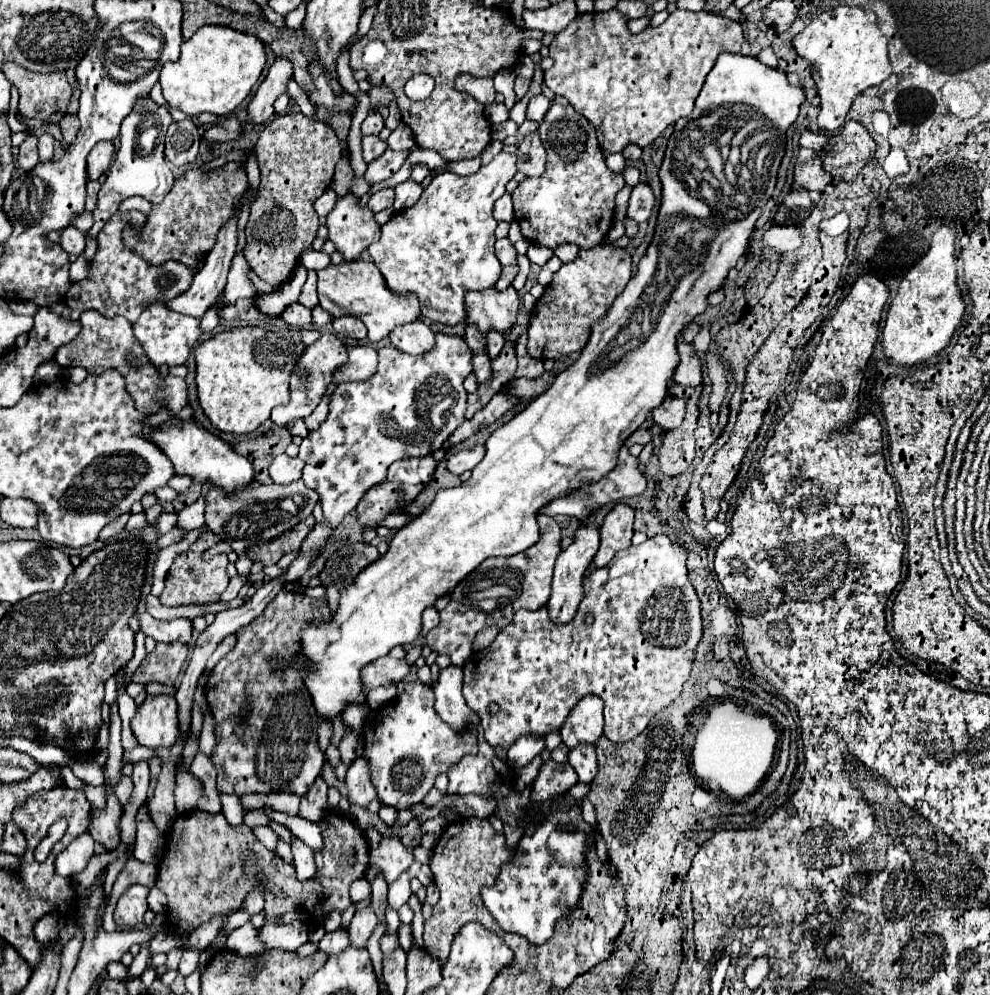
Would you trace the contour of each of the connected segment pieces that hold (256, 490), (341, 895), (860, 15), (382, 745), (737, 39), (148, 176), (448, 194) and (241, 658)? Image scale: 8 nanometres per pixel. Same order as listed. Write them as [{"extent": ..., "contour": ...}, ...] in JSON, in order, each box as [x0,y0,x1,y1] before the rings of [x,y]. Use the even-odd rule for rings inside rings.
[{"extent":[205,479,319,555],"contour":[[[301,479],[287,485],[271,483],[271,485],[249,487],[249,491],[241,491],[241,495],[233,495],[233,499],[229,499],[225,491],[217,491],[215,487],[205,495],[205,503],[209,507],[209,531],[215,533],[221,541],[229,543],[237,555],[241,555],[245,549],[253,545],[259,545],[259,541],[283,535],[293,525],[307,519],[317,501],[319,501],[317,493],[305,487]],[[293,497],[303,497],[303,505],[299,507],[293,501]]]},{"extent":[157,809,369,929],"contour":[[[201,809],[189,811],[185,815],[179,815],[167,833],[165,833],[165,851],[163,851],[163,859],[159,863],[159,875],[157,875],[157,887],[163,889],[163,893],[167,895],[167,919],[171,927],[177,929],[197,929],[199,925],[211,921],[213,917],[219,915],[227,915],[227,911],[237,911],[243,905],[243,899],[247,897],[249,891],[253,891],[253,887],[257,887],[264,879],[264,907],[263,915],[267,923],[281,923],[281,917],[287,911],[303,911],[309,913],[309,917],[313,921],[325,923],[325,919],[333,913],[339,911],[343,913],[347,907],[353,905],[351,897],[349,897],[349,887],[355,879],[365,877],[365,871],[369,867],[369,845],[365,841],[363,831],[353,823],[353,819],[347,813],[337,813],[331,811],[325,819],[321,819],[317,823],[321,827],[323,833],[323,847],[315,851],[315,863],[317,863],[317,873],[315,877],[307,879],[307,881],[299,881],[295,875],[295,865],[287,863],[279,853],[269,851],[267,847],[261,845],[261,841],[253,835],[251,827],[247,825],[229,825],[223,813],[207,813]]]},{"extent":[793,5,891,131],"contour":[[[845,5],[821,13],[793,37],[795,51],[813,67],[813,81],[821,99],[817,121],[823,131],[841,127],[853,99],[867,87],[879,85],[891,75],[887,39],[877,29],[877,19],[871,11]]]},{"extent":[363,679,477,809],"contour":[[[419,679],[405,683],[403,693],[393,705],[379,709],[375,719],[365,721],[363,743],[363,757],[369,761],[371,783],[379,799],[395,809],[407,809],[423,801],[439,773],[449,771],[465,753],[477,753],[475,731],[453,731],[435,711],[433,687]]]},{"extent":[543,9,743,153],"contour":[[[611,9],[607,13],[577,15],[569,27],[555,35],[549,45],[549,57],[555,61],[551,69],[543,71],[543,83],[575,107],[599,131],[599,145],[603,153],[623,151],[625,145],[651,145],[671,123],[687,117],[693,111],[695,99],[703,87],[707,73],[713,69],[719,53],[739,53],[743,43],[743,29],[737,21],[705,13],[677,9],[667,21],[655,29],[645,29],[639,35],[627,31],[627,17]]]},{"extent":[87,95,173,239],"contour":[[[149,95],[137,99],[133,111],[121,123],[119,149],[117,149],[115,161],[109,167],[107,179],[101,185],[99,201],[97,201],[96,208],[93,211],[93,227],[87,231],[87,237],[91,237],[91,239],[97,237],[97,233],[105,227],[123,199],[133,197],[133,195],[141,195],[151,203],[161,203],[163,197],[171,191],[173,173],[171,173],[169,163],[165,161],[165,155],[163,155],[165,131],[167,131],[171,121],[173,119],[171,119],[167,105],[157,105]]]},{"extent":[367,151,517,325],"contour":[[[501,151],[489,165],[483,165],[477,173],[469,177],[461,177],[449,171],[435,175],[433,181],[423,189],[421,199],[413,207],[395,213],[381,227],[381,239],[367,247],[369,255],[373,257],[373,263],[383,273],[389,289],[397,293],[413,291],[421,303],[421,315],[425,319],[445,325],[457,325],[465,321],[465,291],[483,291],[497,283],[501,263],[495,259],[493,247],[497,227],[497,219],[493,217],[493,203],[505,193],[507,181],[511,181],[517,171],[515,159],[515,155]]]},{"extent":[205,589,331,795],"contour":[[[285,589],[267,605],[263,615],[259,615],[249,627],[241,627],[237,631],[237,645],[229,651],[209,673],[205,685],[205,697],[209,711],[215,719],[215,747],[211,763],[217,769],[217,789],[223,793],[263,793],[269,795],[273,791],[293,791],[297,795],[305,795],[313,785],[315,777],[323,767],[323,753],[317,743],[317,709],[313,707],[313,699],[309,689],[305,687],[303,669],[295,669],[291,661],[301,659],[301,631],[309,627],[309,623],[327,623],[331,619],[331,611],[327,605],[303,595],[303,593],[287,593]],[[271,661],[287,663],[283,669],[277,669]]]}]

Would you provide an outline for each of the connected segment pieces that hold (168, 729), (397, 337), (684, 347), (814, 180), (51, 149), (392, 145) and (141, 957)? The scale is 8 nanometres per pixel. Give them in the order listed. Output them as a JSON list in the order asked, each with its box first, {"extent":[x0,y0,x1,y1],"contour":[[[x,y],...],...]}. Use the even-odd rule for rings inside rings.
[{"extent":[131,695,181,749],"contour":[[[147,695],[131,719],[131,729],[139,745],[157,749],[171,747],[181,731],[177,731],[177,701],[173,695]]]},{"extent":[389,321,433,355],"contour":[[[413,321],[413,323],[395,327],[389,333],[389,339],[391,339],[393,347],[397,347],[409,355],[419,355],[433,347],[433,331],[423,321]]]},{"extent":[673,341,701,387],"contour":[[[681,341],[681,343],[677,343],[677,351],[679,351],[681,361],[679,361],[677,371],[673,375],[673,381],[683,387],[701,385],[701,361],[699,361],[695,349],[689,343]]]},{"extent":[793,149,831,191],"contour":[[[799,149],[793,177],[795,183],[805,187],[807,191],[823,191],[831,183],[831,177],[823,171],[821,159],[813,149]]]},{"extent":[39,135,55,161],"contour":[[[41,135],[39,137],[39,161],[51,161],[55,153],[55,139],[51,135]]]},{"extent":[387,123,415,149],"contour":[[[399,123],[397,129],[391,133],[391,137],[387,139],[387,145],[389,149],[413,149],[415,147],[413,131],[405,123]]]},{"extent":[129,941,150,979],"contour":[[[150,941],[141,945],[137,957],[135,957],[135,959],[133,959],[133,963],[129,965],[129,979],[133,979],[133,977],[139,977],[139,975],[145,971],[145,967],[149,965],[149,944]]]}]

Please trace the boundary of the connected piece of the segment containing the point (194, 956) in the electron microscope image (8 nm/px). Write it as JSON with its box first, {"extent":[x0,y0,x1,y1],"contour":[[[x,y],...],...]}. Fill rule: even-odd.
{"extent":[179,949,199,977],"contour":[[[185,949],[183,957],[181,957],[181,963],[179,963],[179,973],[183,977],[189,977],[195,971],[197,961],[199,961],[199,951],[197,949]]]}

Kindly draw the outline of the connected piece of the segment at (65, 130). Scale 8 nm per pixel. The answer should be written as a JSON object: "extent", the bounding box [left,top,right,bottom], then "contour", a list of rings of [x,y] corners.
{"extent":[59,113,79,143],"contour":[[[67,113],[61,121],[59,121],[59,127],[61,127],[61,133],[63,133],[63,143],[71,143],[79,131],[79,119],[77,115],[71,115]]]}

